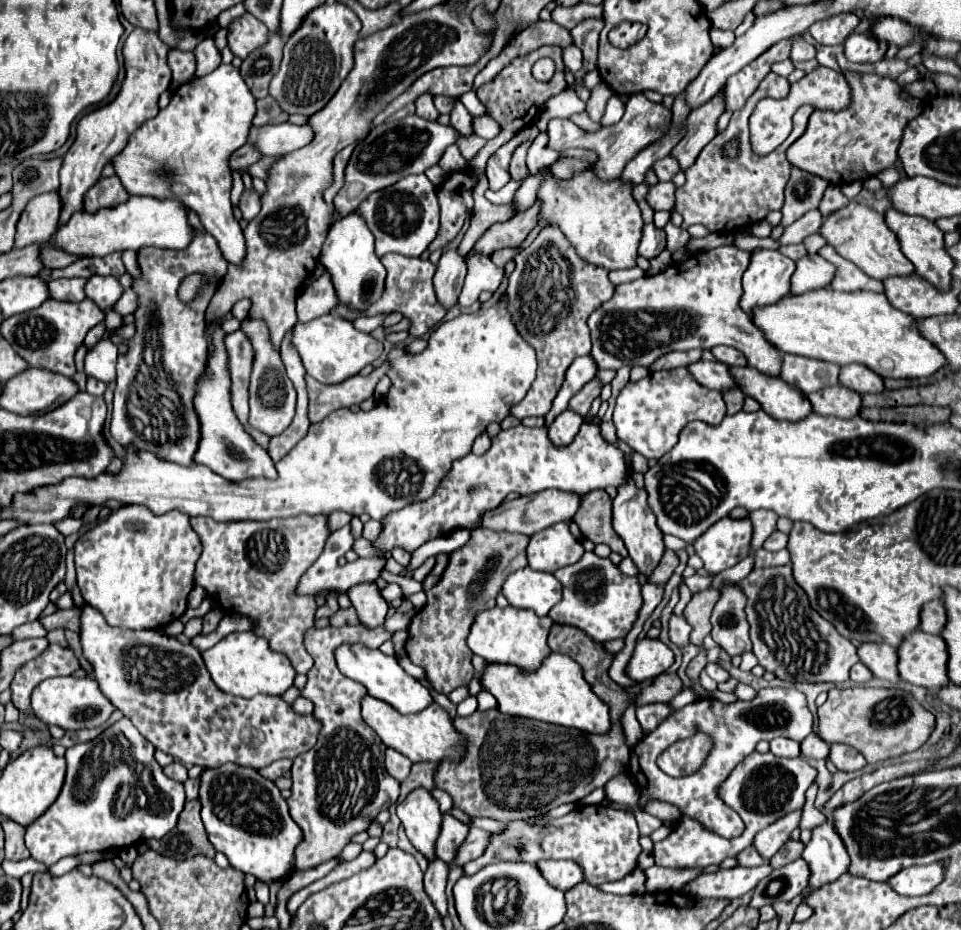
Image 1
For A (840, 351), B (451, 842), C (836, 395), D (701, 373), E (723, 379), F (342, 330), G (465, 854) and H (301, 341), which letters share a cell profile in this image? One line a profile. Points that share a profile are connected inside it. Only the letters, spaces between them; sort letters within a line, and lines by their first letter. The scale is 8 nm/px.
A
B
C
D E
F H
G

